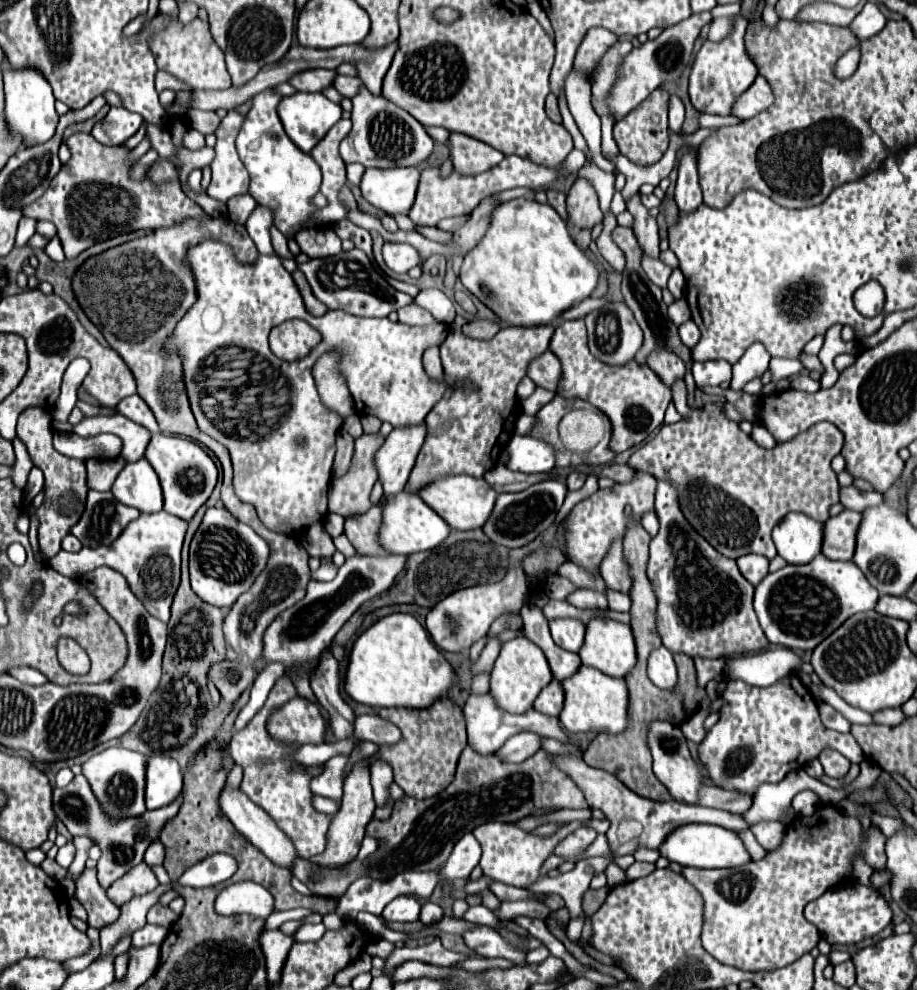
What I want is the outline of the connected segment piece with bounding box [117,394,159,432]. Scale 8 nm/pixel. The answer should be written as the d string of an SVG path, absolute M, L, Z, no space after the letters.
M139 394L127 396L117 404L117 412L121 412L123 416L127 416L129 420L145 426L149 432L159 432L159 426L155 422L155 416L151 412L151 408L141 400Z

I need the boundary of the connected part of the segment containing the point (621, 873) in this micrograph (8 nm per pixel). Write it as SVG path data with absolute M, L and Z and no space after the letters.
M609 864L609 866L605 868L605 876L607 876L607 886L609 886L609 888L627 882L625 870L621 870L617 864Z

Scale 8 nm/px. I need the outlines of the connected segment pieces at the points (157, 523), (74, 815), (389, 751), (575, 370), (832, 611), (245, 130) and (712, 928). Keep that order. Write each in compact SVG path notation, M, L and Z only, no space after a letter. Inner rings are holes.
M163 510L157 514L141 514L137 520L127 524L119 540L115 540L115 544L99 546L99 548L83 548L81 552L75 554L61 550L55 558L51 558L49 566L69 578L79 578L81 574L101 566L113 568L125 576L129 588L143 602L147 612L159 618L161 622L167 622L171 600L175 596L175 588L179 586L181 546L183 546L185 530L187 530L185 520L179 520L177 516L171 516Z
M77 774L65 788L55 788L53 790L53 810L57 818L67 826L71 836L91 836L97 846L101 848L101 860L97 862L97 876L99 884L103 890L109 888L115 880L119 880L125 872L129 872L133 866L143 862L143 854L151 840L159 838L159 832L163 824L173 818L179 812L179 806L183 802L183 794L171 802L169 806L163 806L159 810L149 810L139 818L127 818L127 820L109 820L103 810L99 808L99 802L95 800L91 786L87 780L83 780L81 774Z
M441 698L429 708L381 708L379 716L401 730L401 740L397 744L381 744L379 750L369 756L369 766L375 760L385 760L393 768L395 784L411 798L425 800L443 792L443 788L451 784L457 760L467 746L461 708L451 698Z
M581 318L565 320L561 326L557 326L553 332L553 338L549 342L549 350L559 358L561 368L563 368L563 374L561 374L555 394L559 394L563 398L581 398L581 400L593 404L595 408L599 408L611 420L609 448L615 454L641 444L655 428L659 428L663 424L663 412L671 400L671 388L667 384L663 384L663 380L647 364L639 364L637 360L631 360L623 366L609 366L609 364L603 364L601 360L595 360L595 356L591 356L591 352L587 348L587 332L585 332L585 324Z
M823 554L809 564L771 572L755 588L755 612L767 640L791 650L813 650L849 616L873 610L877 600L879 592L853 562L833 562Z
M273 90L259 92L253 98L251 110L247 112L241 130L237 134L237 154L249 172L249 194L259 206L267 206L273 212L273 224L287 236L293 238L305 224L309 224L317 212L311 202L321 186L319 164L299 150L285 134L277 112L281 96ZM309 220L309 222L307 222Z
M821 804L813 816L797 816L779 848L769 850L759 862L723 870L683 868L683 876L705 900L703 948L721 964L745 972L771 972L793 964L821 940L819 930L805 920L803 908L839 882L851 880L853 858L859 854L873 870L885 870L885 840L875 826L865 838L855 816L847 816L833 804Z

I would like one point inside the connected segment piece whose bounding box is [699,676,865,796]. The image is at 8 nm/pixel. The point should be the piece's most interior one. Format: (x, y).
(763, 733)

